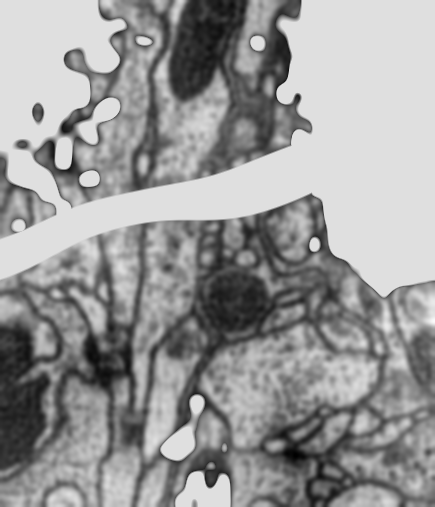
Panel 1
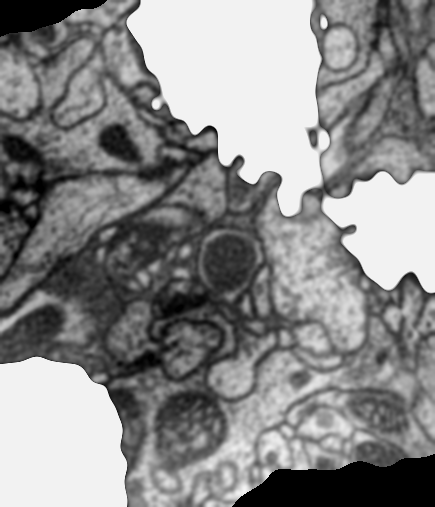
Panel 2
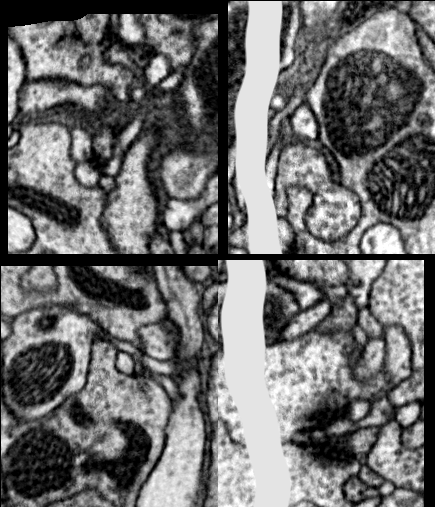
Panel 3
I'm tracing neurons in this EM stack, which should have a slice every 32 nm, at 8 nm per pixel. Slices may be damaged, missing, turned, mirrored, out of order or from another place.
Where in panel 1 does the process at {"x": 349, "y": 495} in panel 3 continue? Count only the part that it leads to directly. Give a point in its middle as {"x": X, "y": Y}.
{"x": 320, "y": 488}

